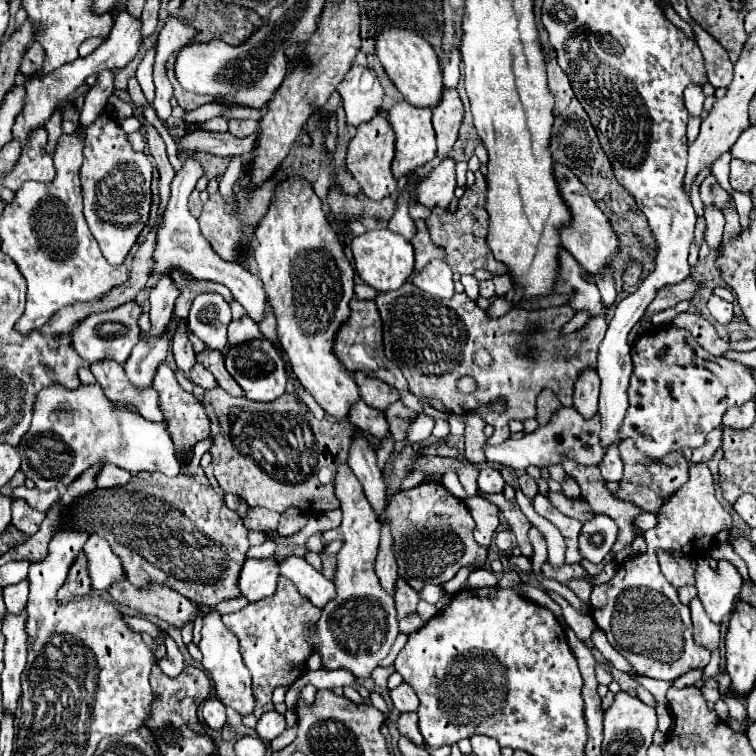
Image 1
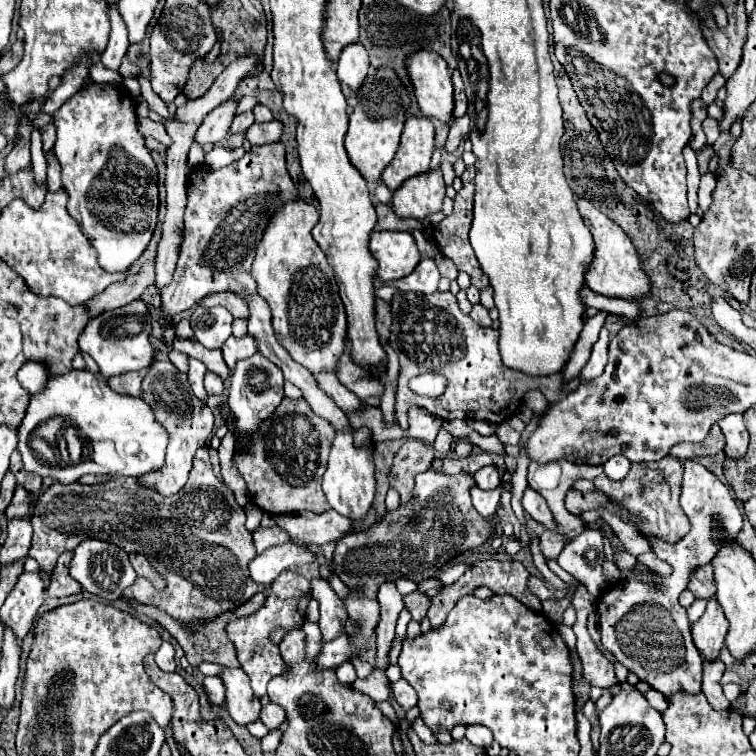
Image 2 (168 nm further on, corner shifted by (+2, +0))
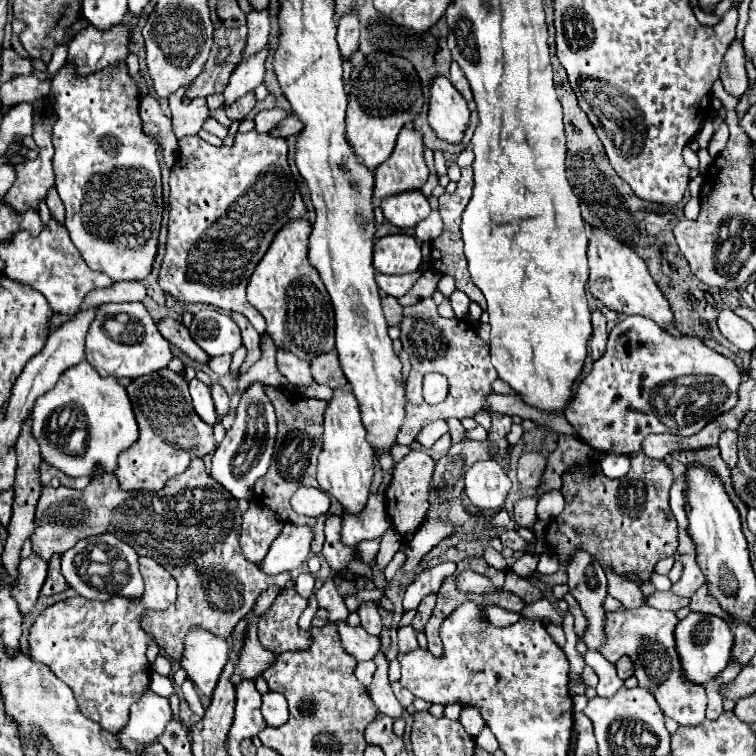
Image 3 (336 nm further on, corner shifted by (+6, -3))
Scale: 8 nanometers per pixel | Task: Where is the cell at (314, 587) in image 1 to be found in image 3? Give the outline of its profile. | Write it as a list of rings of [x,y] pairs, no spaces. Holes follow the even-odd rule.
[[[340,622],[338,632],[340,632],[340,640],[342,640],[346,652],[352,654],[358,662],[372,660],[376,654],[382,652],[380,636],[368,634],[362,626],[354,628],[354,626],[348,626],[346,622]]]

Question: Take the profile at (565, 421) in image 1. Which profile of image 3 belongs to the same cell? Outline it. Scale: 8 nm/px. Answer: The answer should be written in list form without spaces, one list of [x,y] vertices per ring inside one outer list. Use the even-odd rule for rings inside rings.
[[[626,316],[612,328],[604,356],[594,362],[592,372],[578,386],[576,398],[566,408],[564,416],[576,428],[578,438],[598,452],[640,452],[642,440],[648,434],[672,432],[678,436],[692,436],[700,432],[712,418],[736,404],[742,380],[738,366],[730,358],[706,348],[698,338],[670,334],[644,316]]]

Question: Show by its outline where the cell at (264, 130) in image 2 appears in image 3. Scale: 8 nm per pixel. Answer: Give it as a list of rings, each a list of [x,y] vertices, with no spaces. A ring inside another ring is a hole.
[[[290,116],[290,118],[286,118],[286,120],[282,120],[270,134],[272,136],[282,136],[282,138],[288,138],[288,136],[292,136],[292,134],[298,134],[300,130],[302,130],[304,126],[302,126],[302,122],[296,118],[296,116]]]

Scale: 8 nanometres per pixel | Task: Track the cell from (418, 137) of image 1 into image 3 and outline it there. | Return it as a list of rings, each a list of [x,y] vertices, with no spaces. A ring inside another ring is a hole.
[[[404,128],[398,134],[392,158],[374,170],[376,186],[374,200],[384,200],[394,194],[420,190],[430,172],[424,162],[422,134],[414,128]]]

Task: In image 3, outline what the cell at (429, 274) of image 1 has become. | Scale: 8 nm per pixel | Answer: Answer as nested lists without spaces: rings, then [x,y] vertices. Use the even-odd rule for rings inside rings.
[[[376,272],[376,282],[380,286],[380,290],[384,294],[390,294],[390,296],[404,296],[412,286],[414,282],[420,278],[420,272],[414,272],[414,274],[408,274],[408,276],[386,276],[386,274],[380,274]]]

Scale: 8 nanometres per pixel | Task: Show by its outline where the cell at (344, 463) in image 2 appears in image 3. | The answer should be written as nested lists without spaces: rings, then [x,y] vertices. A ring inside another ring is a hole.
[[[350,386],[334,388],[332,398],[328,400],[326,412],[324,412],[324,444],[318,460],[318,484],[324,492],[332,494],[342,508],[356,514],[364,508],[370,484],[374,476],[374,450],[366,442],[366,428],[360,420],[360,408],[356,402],[356,396],[352,394]]]

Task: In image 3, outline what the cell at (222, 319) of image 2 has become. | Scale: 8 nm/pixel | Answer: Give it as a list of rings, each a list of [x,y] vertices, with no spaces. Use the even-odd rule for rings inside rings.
[[[204,308],[194,314],[190,336],[210,358],[232,354],[242,346],[240,328],[236,322],[230,316],[216,312],[216,308]]]

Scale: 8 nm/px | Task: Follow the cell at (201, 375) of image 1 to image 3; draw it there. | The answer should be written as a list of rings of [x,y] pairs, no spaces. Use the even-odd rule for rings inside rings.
[[[214,384],[210,390],[212,390],[212,398],[214,398],[214,406],[216,406],[218,416],[226,416],[230,410],[230,398],[228,398],[226,390],[220,384]]]

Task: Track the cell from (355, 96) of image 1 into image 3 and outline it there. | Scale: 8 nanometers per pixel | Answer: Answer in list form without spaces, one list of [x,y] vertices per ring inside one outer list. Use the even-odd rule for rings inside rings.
[[[358,10],[350,14],[342,14],[338,18],[338,46],[344,58],[352,56],[354,50],[358,50],[358,32],[360,32],[360,22],[358,22]]]

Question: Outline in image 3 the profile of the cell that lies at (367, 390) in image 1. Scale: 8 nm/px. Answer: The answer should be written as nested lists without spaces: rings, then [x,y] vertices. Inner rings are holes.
[[[330,350],[328,354],[320,354],[320,358],[314,358],[310,362],[310,370],[312,370],[312,378],[316,378],[318,384],[326,384],[330,388],[348,384],[342,374],[336,350]]]

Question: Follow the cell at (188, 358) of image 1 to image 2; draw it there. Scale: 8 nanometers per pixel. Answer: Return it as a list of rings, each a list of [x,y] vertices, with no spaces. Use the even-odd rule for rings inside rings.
[[[188,359],[188,383],[192,385],[196,397],[202,399],[202,401],[206,401],[206,391],[204,391],[204,385],[202,385],[204,373],[206,373],[206,367],[200,361]]]

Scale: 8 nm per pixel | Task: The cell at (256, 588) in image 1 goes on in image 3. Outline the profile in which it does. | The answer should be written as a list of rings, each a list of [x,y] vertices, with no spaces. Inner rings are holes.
[[[286,522],[282,532],[272,542],[266,558],[262,560],[260,568],[274,576],[284,570],[296,570],[302,566],[306,556],[310,554],[310,544],[314,540],[314,530],[310,526],[298,526]]]

